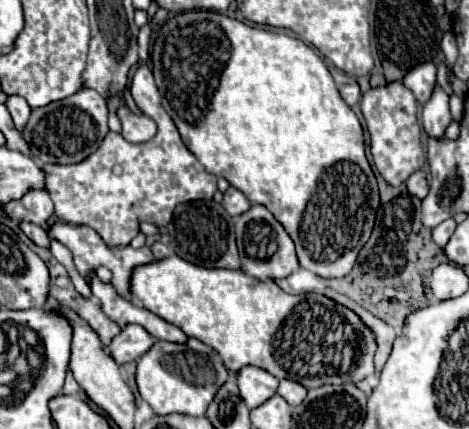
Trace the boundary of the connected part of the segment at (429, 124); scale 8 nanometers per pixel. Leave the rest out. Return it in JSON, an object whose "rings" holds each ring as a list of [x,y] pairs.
{"rings":[[[436,87],[432,93],[432,99],[424,105],[422,111],[422,125],[428,137],[432,139],[446,139],[446,127],[450,125],[452,115],[448,109],[448,95]]]}

